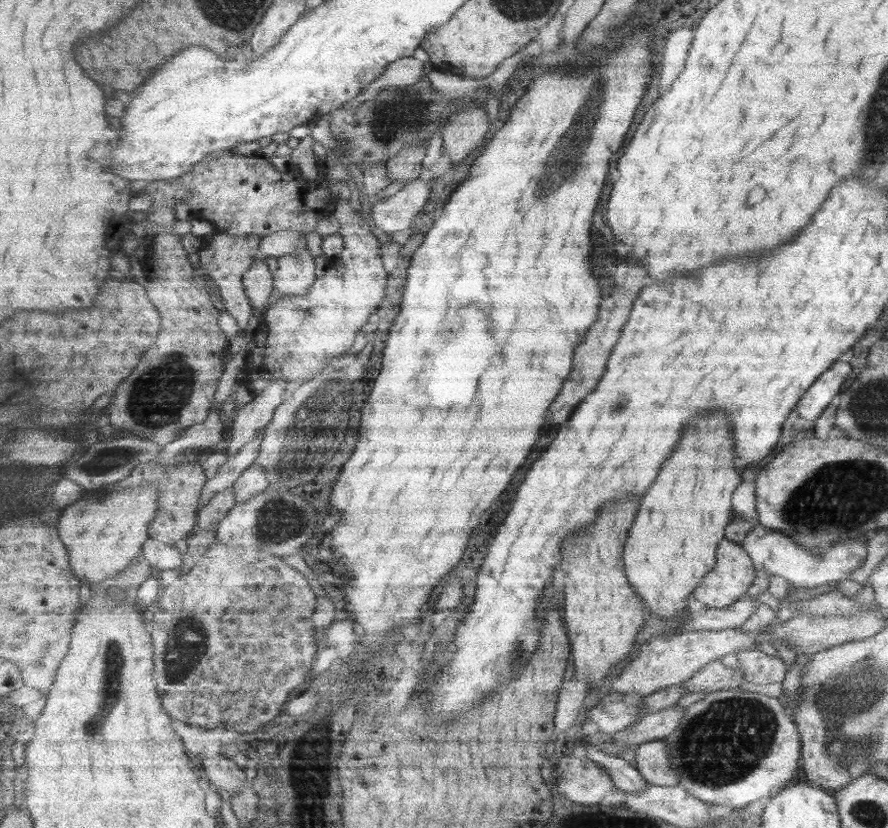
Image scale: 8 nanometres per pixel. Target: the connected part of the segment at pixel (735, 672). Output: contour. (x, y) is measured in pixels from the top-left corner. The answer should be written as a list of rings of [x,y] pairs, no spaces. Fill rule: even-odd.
[[[721,660],[710,662],[706,667],[694,676],[694,679],[686,682],[686,694],[695,693],[698,691],[710,692],[729,690],[740,687],[745,682],[743,673],[738,669],[728,669]]]

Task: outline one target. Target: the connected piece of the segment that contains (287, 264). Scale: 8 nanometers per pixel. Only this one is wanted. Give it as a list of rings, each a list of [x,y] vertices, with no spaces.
[[[304,248],[300,253],[286,255],[279,259],[279,268],[274,272],[275,288],[283,296],[306,296],[317,282],[316,258],[310,250]]]

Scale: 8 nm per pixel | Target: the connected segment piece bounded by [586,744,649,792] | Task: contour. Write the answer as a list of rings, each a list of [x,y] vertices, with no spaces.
[[[592,744],[586,745],[587,755],[598,764],[601,764],[612,776],[618,790],[623,792],[641,792],[649,787],[646,777],[632,766],[628,760],[624,760],[617,754],[603,752],[599,747]]]

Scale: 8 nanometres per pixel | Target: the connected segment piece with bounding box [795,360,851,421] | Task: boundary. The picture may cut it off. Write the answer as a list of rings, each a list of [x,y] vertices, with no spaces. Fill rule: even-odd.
[[[838,360],[814,381],[814,384],[802,395],[797,402],[795,411],[806,420],[815,420],[832,402],[832,398],[839,394],[840,386],[851,373],[851,366],[847,362]]]

